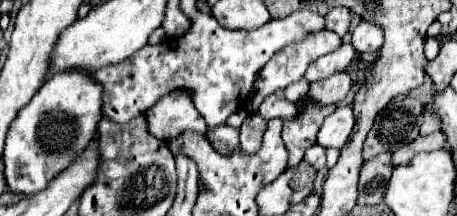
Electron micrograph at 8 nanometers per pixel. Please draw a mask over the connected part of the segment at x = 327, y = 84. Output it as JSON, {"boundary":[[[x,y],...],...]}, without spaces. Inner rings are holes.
{"boundary":[[[356,53],[354,61],[352,61],[352,65],[350,65],[348,69],[344,69],[344,71],[340,71],[340,73],[334,73],[332,77],[326,77],[326,79],[322,79],[322,81],[310,83],[308,95],[310,95],[314,101],[322,103],[322,105],[340,103],[340,101],[348,95],[348,91],[352,89],[352,83],[354,83],[352,73],[356,71],[358,61],[360,61],[360,55]]]}

